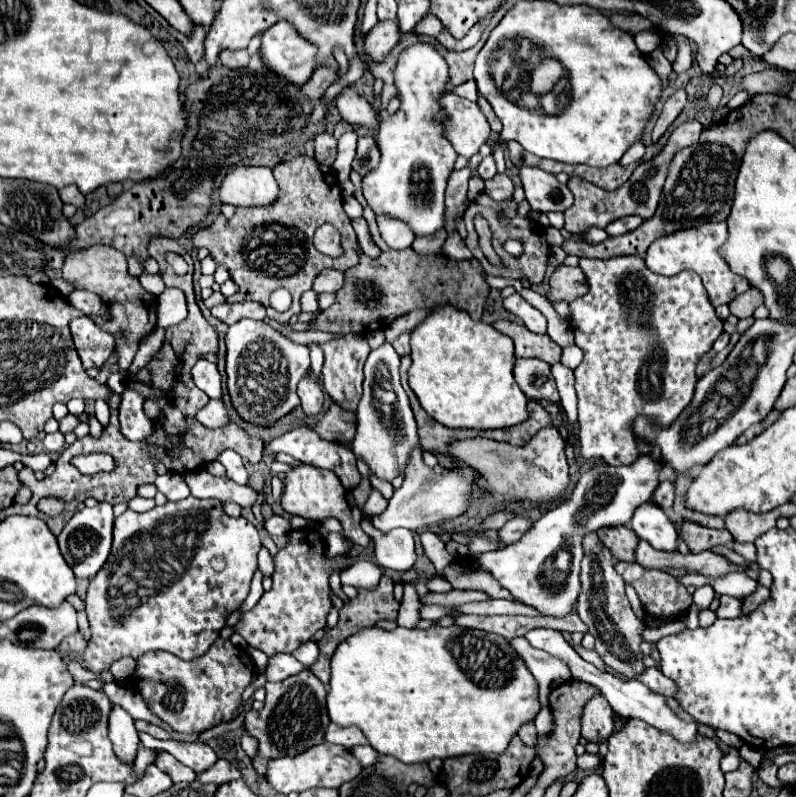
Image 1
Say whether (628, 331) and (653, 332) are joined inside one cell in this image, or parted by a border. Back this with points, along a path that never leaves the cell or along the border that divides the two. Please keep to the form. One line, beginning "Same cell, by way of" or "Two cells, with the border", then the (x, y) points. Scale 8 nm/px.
Same cell, by way of (641, 333)

